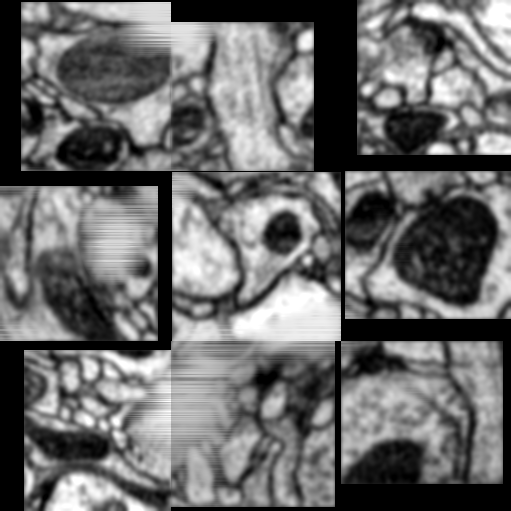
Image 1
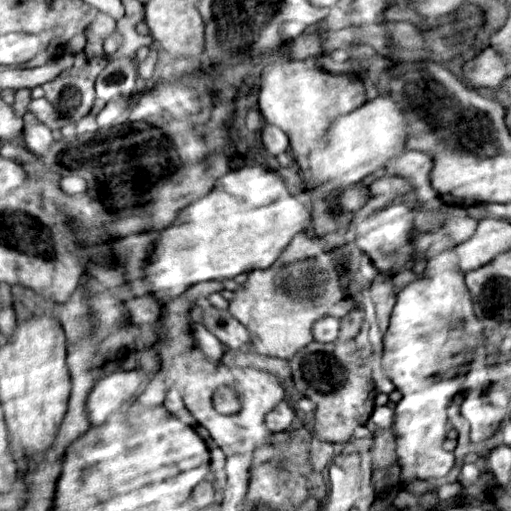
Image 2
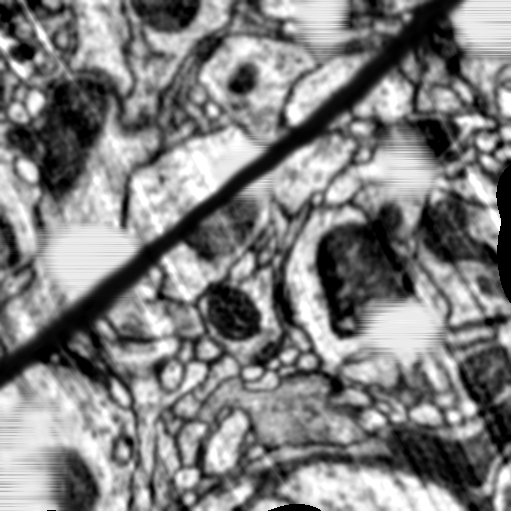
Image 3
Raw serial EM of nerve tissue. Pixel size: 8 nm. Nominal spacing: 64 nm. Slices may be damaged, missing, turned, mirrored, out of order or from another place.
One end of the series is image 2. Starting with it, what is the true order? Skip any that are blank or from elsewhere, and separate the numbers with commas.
2, 3, 1

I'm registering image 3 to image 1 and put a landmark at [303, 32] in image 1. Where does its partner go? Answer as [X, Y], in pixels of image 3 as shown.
[35, 163]

